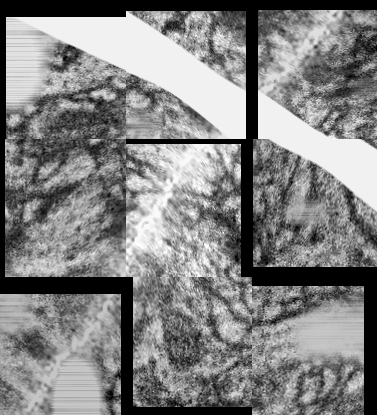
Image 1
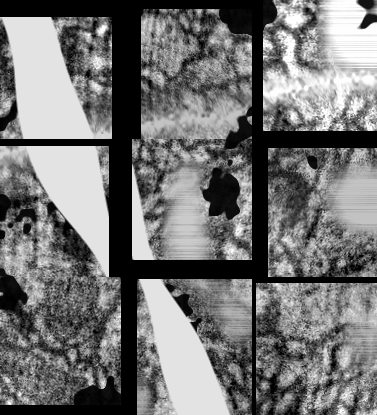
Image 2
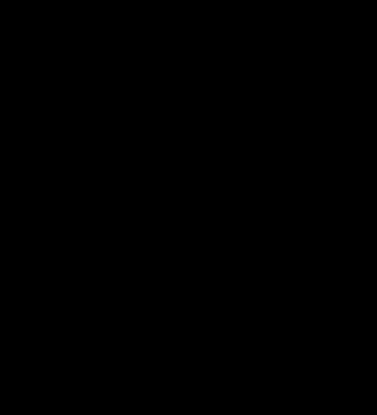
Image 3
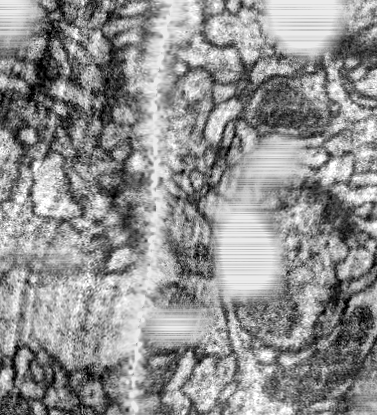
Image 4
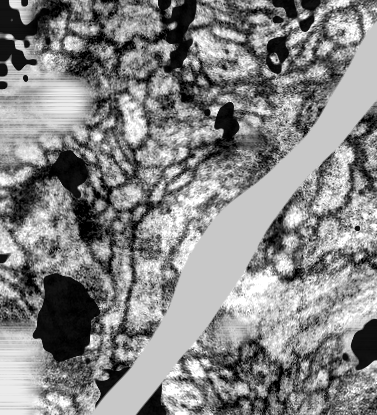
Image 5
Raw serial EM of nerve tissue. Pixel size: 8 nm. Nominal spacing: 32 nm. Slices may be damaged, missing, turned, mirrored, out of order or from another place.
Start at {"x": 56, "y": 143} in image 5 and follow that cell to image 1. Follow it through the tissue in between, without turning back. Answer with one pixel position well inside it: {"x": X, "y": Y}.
{"x": 49, "y": 166}

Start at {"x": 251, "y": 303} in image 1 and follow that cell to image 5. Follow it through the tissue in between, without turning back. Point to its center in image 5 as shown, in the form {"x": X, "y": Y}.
{"x": 285, "y": 266}

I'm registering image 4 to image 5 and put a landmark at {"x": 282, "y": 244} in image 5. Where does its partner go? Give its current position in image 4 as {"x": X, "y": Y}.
{"x": 125, "y": 240}

